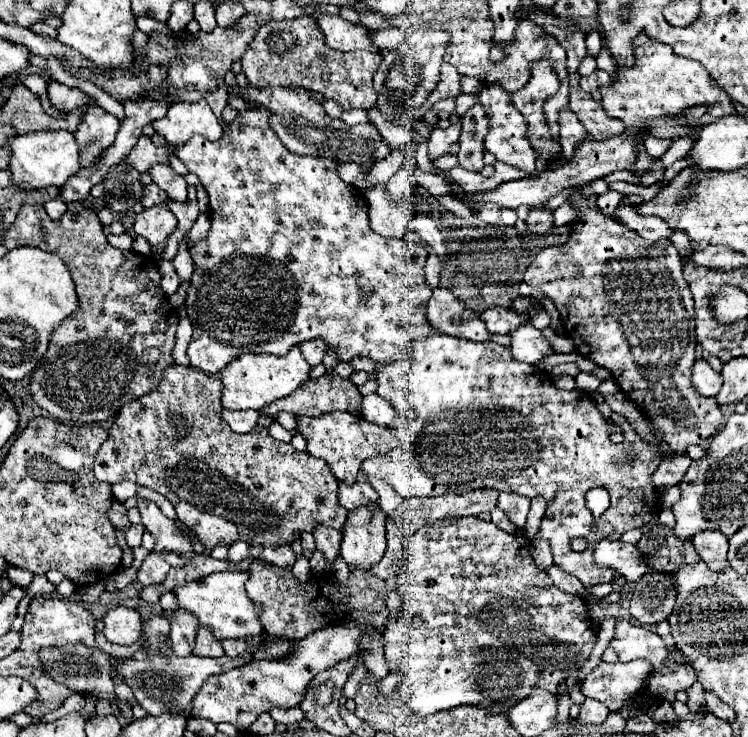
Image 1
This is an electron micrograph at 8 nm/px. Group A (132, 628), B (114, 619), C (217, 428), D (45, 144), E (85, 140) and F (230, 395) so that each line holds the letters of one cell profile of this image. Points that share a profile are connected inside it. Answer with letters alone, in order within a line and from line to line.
A B
C
D
E
F

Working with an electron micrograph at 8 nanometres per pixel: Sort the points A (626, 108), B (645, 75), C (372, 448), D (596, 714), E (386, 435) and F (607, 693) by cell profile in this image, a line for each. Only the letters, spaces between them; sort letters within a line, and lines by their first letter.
A B
C E
D
F

